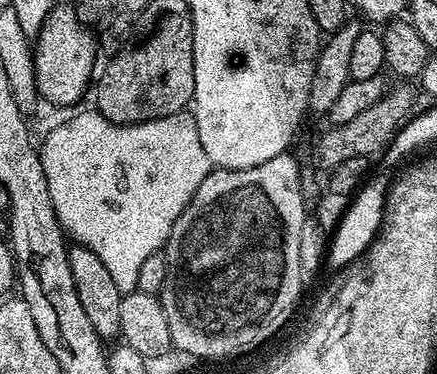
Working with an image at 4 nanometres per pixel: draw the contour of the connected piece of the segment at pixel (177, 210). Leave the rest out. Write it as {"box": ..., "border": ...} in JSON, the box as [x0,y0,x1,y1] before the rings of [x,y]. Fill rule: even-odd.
{"box":[39,110,211,292],"border":[[[90,110],[55,127],[41,143],[39,153],[47,188],[51,192],[51,204],[62,230],[76,245],[85,246],[99,256],[122,292],[137,289],[143,260],[164,247],[175,220],[179,220],[183,208],[187,208],[191,196],[195,196],[199,184],[203,184],[211,169],[207,152],[203,150],[203,144],[199,144],[199,128],[189,112],[119,126],[115,130],[113,122],[96,110]],[[113,133],[117,133],[122,150],[121,166],[125,171],[121,178],[113,178]]]}

